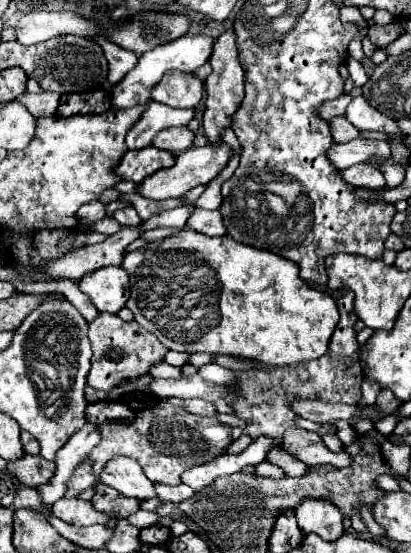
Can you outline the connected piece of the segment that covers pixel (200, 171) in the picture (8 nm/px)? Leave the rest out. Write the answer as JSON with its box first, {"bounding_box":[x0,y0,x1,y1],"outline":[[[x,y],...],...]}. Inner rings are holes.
{"bounding_box":[140,143,232,199],"outline":[[[226,143],[220,145],[204,145],[204,147],[192,147],[188,151],[182,151],[176,157],[176,165],[168,167],[168,169],[160,169],[154,175],[150,175],[148,179],[142,181],[140,185],[140,193],[148,199],[172,199],[172,197],[184,197],[190,189],[198,187],[198,185],[206,185],[210,183],[230,161],[232,157],[232,149]]]}

